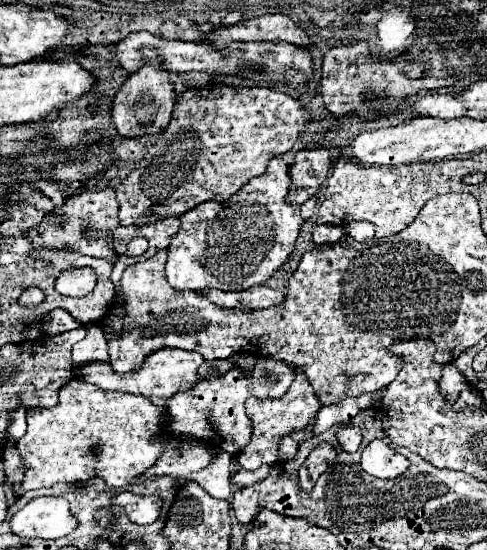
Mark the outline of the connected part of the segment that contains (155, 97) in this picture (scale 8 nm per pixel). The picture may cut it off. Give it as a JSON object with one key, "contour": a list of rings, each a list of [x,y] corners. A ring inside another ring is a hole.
{"contour":[[[151,49],[143,51],[143,55],[145,55],[145,65],[129,75],[127,83],[121,87],[121,91],[115,95],[113,101],[113,111],[111,111],[113,123],[117,127],[117,133],[125,139],[137,139],[143,135],[163,131],[171,121],[171,113],[177,101],[177,95],[167,79],[167,71],[159,67],[161,57]]]}

